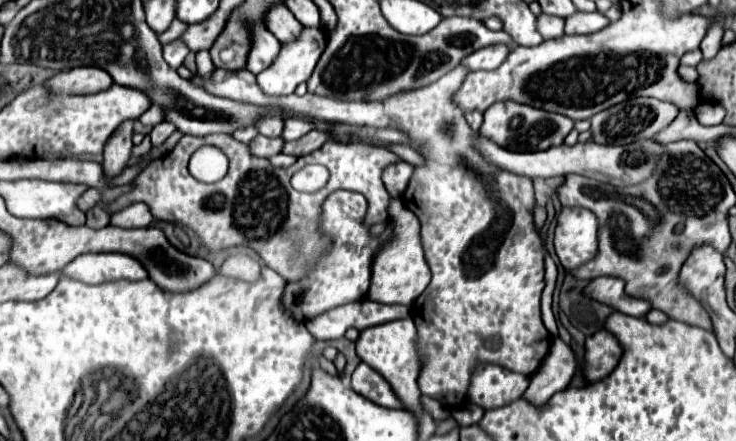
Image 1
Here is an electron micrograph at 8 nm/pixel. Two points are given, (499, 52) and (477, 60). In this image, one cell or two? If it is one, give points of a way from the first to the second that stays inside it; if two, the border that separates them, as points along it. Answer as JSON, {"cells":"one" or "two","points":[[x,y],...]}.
{"cells":"one","points":[[478,57]]}

